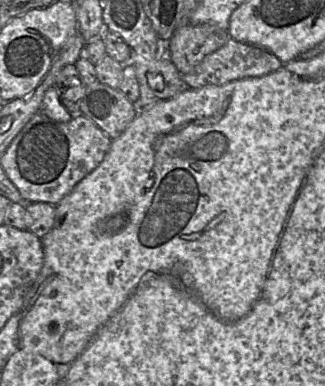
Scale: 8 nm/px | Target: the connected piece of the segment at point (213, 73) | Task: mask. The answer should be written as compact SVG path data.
M229 37L222 47L205 56L190 73L183 75L182 79L188 88L197 89L209 84L224 85L245 78L263 77L277 71L282 65L283 63L269 51Z

